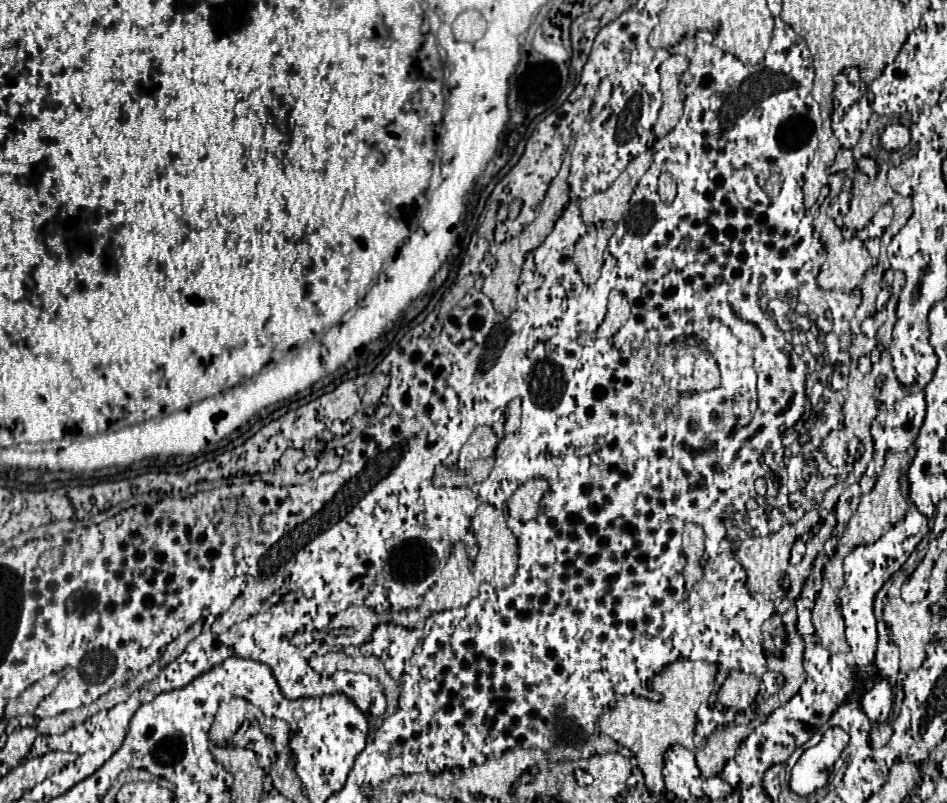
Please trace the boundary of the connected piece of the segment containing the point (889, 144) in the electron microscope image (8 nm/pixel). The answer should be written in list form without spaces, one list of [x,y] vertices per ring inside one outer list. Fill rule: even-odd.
[[[896,123],[896,125],[888,125],[882,133],[880,133],[880,147],[884,151],[898,151],[898,149],[904,149],[910,141],[910,129],[902,123]]]

